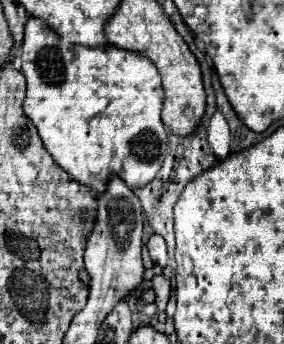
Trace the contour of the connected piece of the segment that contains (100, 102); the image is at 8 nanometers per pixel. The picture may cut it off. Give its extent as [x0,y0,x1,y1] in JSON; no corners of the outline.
[21,17,167,193]

